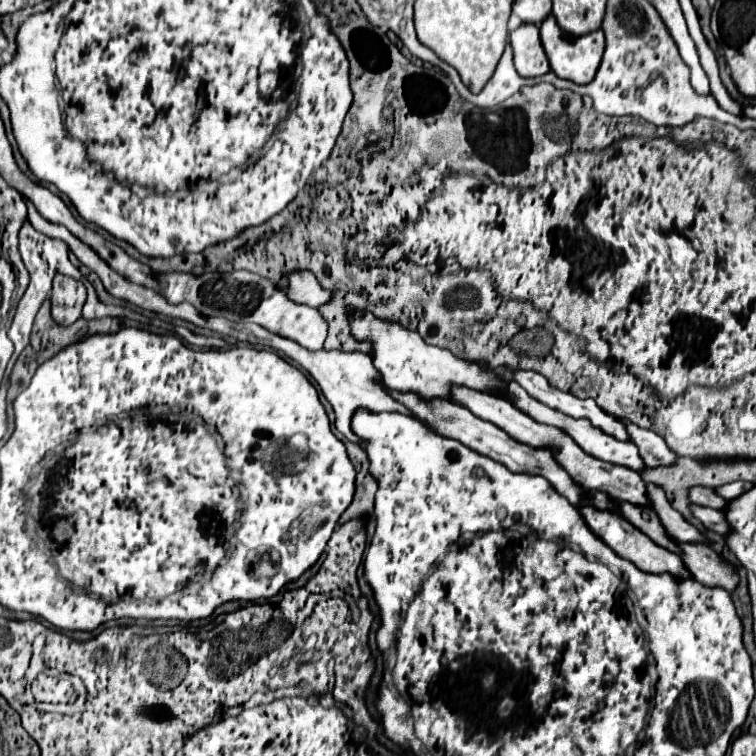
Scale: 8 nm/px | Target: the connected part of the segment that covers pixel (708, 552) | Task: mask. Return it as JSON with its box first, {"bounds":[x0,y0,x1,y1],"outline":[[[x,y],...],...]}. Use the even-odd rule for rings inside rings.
{"bounds":[676,541,738,591],"outline":[[[676,541],[680,549],[680,559],[684,561],[684,567],[690,571],[690,575],[708,585],[708,587],[724,587],[726,591],[732,591],[738,585],[738,577],[734,573],[734,567],[722,561],[720,555],[716,555],[710,547],[704,543],[680,543]]]}

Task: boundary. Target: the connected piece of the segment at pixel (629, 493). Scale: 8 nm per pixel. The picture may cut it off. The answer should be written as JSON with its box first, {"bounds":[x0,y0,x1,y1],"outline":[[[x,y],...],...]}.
{"bounds":[452,385,648,505],"outline":[[[452,385],[452,401],[464,405],[468,411],[472,411],[476,417],[494,423],[496,427],[504,429],[512,439],[536,447],[536,449],[548,449],[552,453],[552,457],[556,459],[556,463],[572,477],[572,481],[576,481],[576,485],[580,485],[586,491],[604,491],[614,499],[620,501],[628,501],[634,505],[648,505],[648,497],[644,491],[644,481],[642,477],[628,469],[628,467],[620,467],[620,465],[612,465],[612,463],[604,463],[588,453],[584,453],[570,435],[566,435],[562,429],[552,427],[552,425],[544,425],[534,421],[532,417],[528,417],[526,413],[520,413],[520,409],[512,407],[512,403],[500,399],[500,397],[492,397],[488,393],[480,393],[476,389],[464,389],[460,385]]]}

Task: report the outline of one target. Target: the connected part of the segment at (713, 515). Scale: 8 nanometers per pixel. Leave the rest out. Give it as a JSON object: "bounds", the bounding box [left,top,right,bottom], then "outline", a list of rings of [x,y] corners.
{"bounds":[692,503,730,535],"outline":[[[692,503],[692,515],[710,531],[714,533],[720,533],[720,535],[726,535],[730,531],[726,519],[724,519],[724,513],[718,511],[718,509],[710,509],[710,507],[702,507],[702,505],[694,505]]]}

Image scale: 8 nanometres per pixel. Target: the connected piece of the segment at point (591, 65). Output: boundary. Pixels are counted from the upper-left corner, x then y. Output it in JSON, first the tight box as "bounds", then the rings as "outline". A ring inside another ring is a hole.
{"bounds":[540,15,604,83],"outline":[[[550,15],[546,21],[540,25],[540,39],[546,49],[546,57],[550,61],[550,69],[560,77],[560,79],[570,79],[574,83],[590,83],[600,67],[600,59],[604,53],[604,33],[602,31],[592,31],[588,35],[574,37],[570,33],[564,33],[558,25],[556,19]]]}

